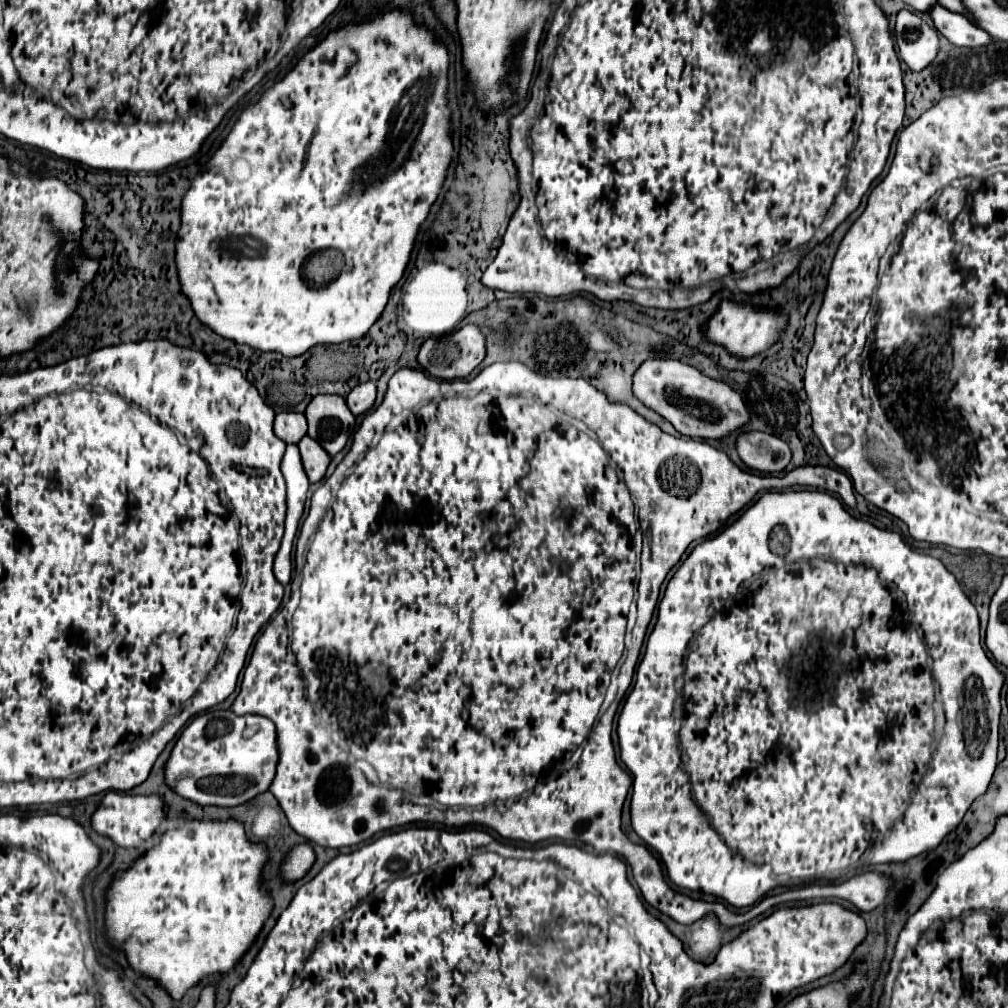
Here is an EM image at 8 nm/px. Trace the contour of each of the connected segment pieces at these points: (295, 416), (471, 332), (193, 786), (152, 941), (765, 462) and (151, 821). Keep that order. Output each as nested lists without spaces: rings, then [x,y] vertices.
[[[279,413],[275,417],[275,435],[285,443],[299,443],[307,435],[307,419],[303,413]]]
[[[465,325],[451,335],[427,339],[417,359],[419,359],[419,365],[425,367],[425,371],[437,379],[465,379],[485,359],[485,355],[487,355],[485,333],[477,325]]]
[[[215,709],[193,717],[187,729],[183,729],[167,761],[165,781],[175,793],[199,805],[237,807],[269,791],[277,759],[277,729],[271,719],[261,715],[239,717],[229,709]]]
[[[229,819],[225,823],[223,821],[187,821],[183,827],[167,831],[161,837],[161,843],[157,847],[149,849],[147,855],[143,855],[133,865],[133,869],[117,875],[117,879],[115,879],[115,883],[109,891],[109,903],[107,903],[107,913],[105,913],[105,931],[107,931],[109,937],[115,939],[115,945],[119,945],[127,953],[129,965],[133,969],[137,969],[139,973],[159,981],[161,987],[165,987],[173,999],[181,999],[185,995],[185,991],[189,987],[193,987],[201,977],[207,977],[207,975],[213,975],[213,973],[227,973],[241,959],[241,955],[253,945],[255,937],[259,935],[259,931],[265,923],[265,917],[271,913],[271,897],[267,893],[263,893],[261,879],[259,879],[265,861],[267,861],[265,845],[249,843],[247,837],[245,837],[243,823],[239,823],[235,819]]]
[[[743,433],[737,439],[737,451],[745,465],[761,473],[779,473],[791,461],[789,445],[769,433]]]
[[[109,791],[103,797],[101,807],[93,813],[91,823],[97,833],[113,839],[119,847],[139,847],[149,837],[153,837],[153,833],[157,831],[165,817],[167,817],[165,801],[161,795],[121,795]]]

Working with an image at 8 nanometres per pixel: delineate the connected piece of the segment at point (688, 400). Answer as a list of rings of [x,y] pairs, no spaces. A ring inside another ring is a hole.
[[[647,359],[633,377],[633,393],[641,403],[663,415],[679,433],[691,439],[723,439],[751,419],[735,389],[675,359]]]

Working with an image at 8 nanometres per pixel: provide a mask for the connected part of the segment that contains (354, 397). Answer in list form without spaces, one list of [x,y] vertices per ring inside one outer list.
[[[367,381],[367,383],[357,385],[347,395],[347,405],[349,405],[353,415],[361,415],[361,413],[365,413],[365,411],[369,411],[373,407],[375,397],[377,397],[377,385],[373,381]]]

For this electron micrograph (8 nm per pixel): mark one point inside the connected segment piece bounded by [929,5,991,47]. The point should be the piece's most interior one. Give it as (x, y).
(959, 30)

